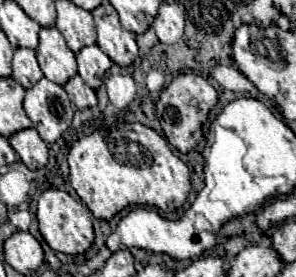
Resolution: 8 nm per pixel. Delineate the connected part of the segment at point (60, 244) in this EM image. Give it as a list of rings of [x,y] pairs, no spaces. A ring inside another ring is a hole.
[[[60,189],[44,191],[40,195],[40,199],[38,199],[36,217],[38,217],[38,225],[40,225],[40,233],[42,233],[44,241],[54,251],[84,253],[92,245],[92,241],[94,241],[92,223],[90,223],[90,217],[88,217],[84,205],[78,203],[76,199],[72,199],[66,191],[60,191]]]

